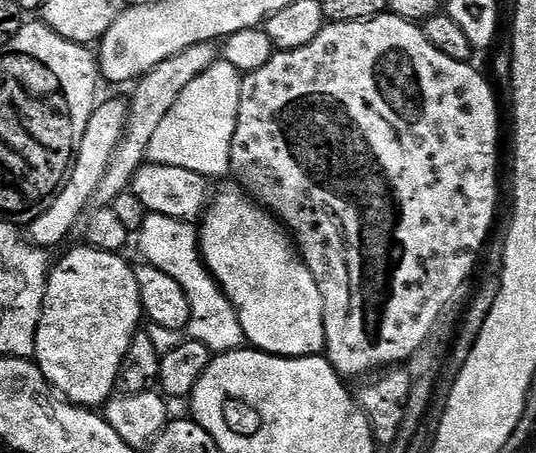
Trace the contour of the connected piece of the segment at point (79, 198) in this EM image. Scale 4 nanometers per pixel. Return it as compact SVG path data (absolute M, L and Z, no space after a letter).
M123 98L109 99L98 102L93 108L91 117L87 121L87 129L83 132L81 148L77 151L77 159L73 162L73 169L69 173L69 179L65 187L55 197L55 201L35 221L28 224L27 235L36 247L54 249L77 227L81 214L90 210L95 189L99 189L99 181L103 181L103 173L107 173L107 165L115 153L115 149L121 140L121 134L125 132L125 116L127 114L127 103Z

